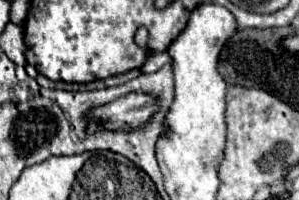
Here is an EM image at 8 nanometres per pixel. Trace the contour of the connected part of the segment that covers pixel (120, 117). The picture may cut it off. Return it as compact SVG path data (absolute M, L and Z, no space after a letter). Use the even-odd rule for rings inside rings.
M133 91L123 97L117 97L115 101L99 107L91 107L85 113L87 119L87 135L93 135L97 131L131 131L145 127L153 113L157 113L161 107L159 97L147 91Z

